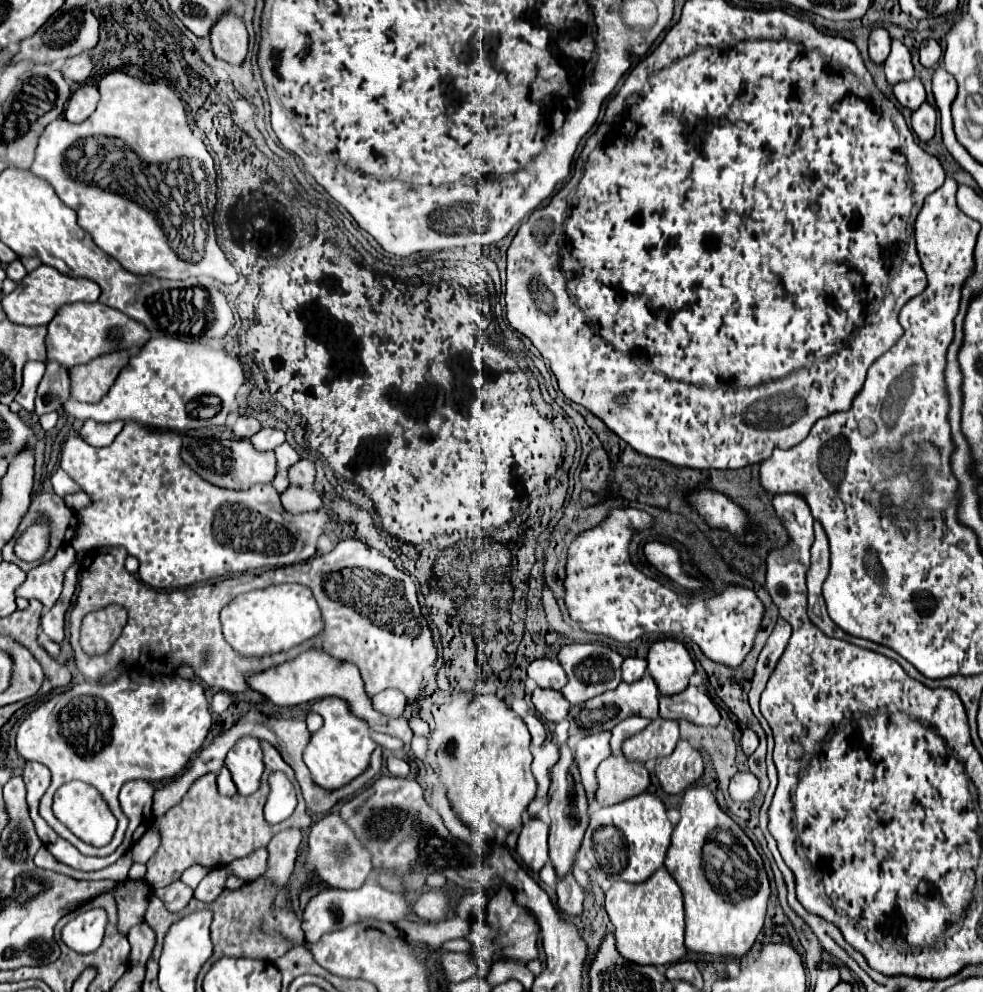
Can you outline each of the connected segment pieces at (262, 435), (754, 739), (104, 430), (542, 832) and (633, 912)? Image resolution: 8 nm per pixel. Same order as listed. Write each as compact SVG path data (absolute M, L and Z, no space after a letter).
M260 429L256 435L250 437L252 445L256 445L258 451L276 449L280 443L284 443L284 431L278 429Z
M746 729L746 731L742 733L742 737L740 737L740 745L742 745L742 751L744 751L746 755L752 755L754 749L758 747L758 735L756 735L752 729Z
M88 419L80 429L80 437L92 447L108 447L116 439L116 435L122 431L122 427L124 427L124 421L112 421L104 425Z
M540 817L526 819L518 835L516 851L534 871L540 871L542 865L548 861L548 825Z
M662 867L642 883L616 881L606 891L606 913L616 927L620 955L638 965L670 965L686 955L684 945L684 901L676 879Z

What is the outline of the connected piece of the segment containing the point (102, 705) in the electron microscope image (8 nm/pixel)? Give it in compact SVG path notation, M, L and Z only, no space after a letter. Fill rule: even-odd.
M130 671L112 683L78 683L68 691L54 695L48 703L32 711L18 729L16 749L26 761L44 763L52 771L52 783L40 801L40 817L82 855L106 857L124 839L126 815L118 803L120 787L130 779L160 781L180 773L196 753L212 727L204 689L178 675L158 677ZM82 779L96 787L118 819L112 841L104 847L82 843L52 815L52 797L68 781Z

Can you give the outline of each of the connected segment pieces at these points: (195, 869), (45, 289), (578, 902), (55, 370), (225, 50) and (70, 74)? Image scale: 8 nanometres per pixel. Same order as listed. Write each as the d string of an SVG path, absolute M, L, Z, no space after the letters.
M192 865L192 867L188 867L188 869L182 873L180 879L182 879L188 887L196 889L196 885L198 885L208 873L210 873L210 869L202 869L200 865Z
M40 265L38 269L28 273L24 281L20 281L10 295L2 297L2 307L8 319L18 325L48 325L62 305L76 301L98 301L98 297L100 297L100 287L90 279L68 277L54 267Z
M566 873L558 885L556 885L556 893L558 893L558 907L566 913L566 915L580 915L582 913L582 901L584 901L584 891L582 887L576 883L572 873Z
M46 361L46 373L36 391L36 413L44 415L60 411L64 401L70 399L70 377L68 369L56 361Z
M222 13L220 21L210 29L212 49L218 59L240 65L248 53L248 33L236 13Z
M80 53L80 55L76 55L76 57L72 57L72 59L68 59L64 63L62 73L64 73L66 79L70 79L74 83L82 83L82 81L86 81L90 77L92 69L94 69L92 57L88 53Z

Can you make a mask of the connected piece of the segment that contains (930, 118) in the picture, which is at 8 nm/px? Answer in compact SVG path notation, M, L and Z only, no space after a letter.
M928 103L920 105L920 109L912 111L912 129L920 141L928 141L934 137L936 129L936 109Z

